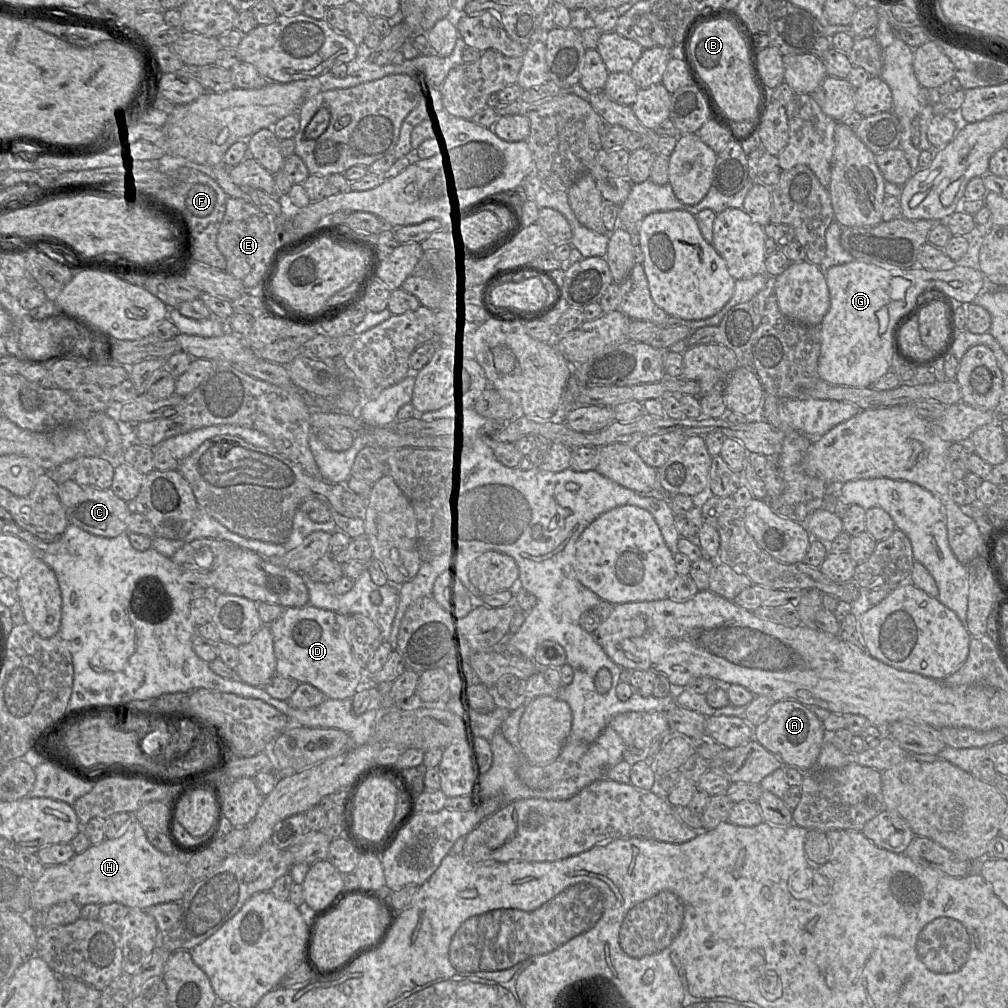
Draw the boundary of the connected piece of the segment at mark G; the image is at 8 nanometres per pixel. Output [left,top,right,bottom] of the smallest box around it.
[818,259,991,387]

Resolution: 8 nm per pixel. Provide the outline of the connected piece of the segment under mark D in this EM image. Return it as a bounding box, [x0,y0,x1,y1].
[269,605,365,700]

